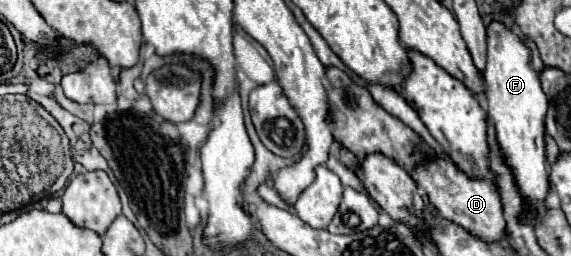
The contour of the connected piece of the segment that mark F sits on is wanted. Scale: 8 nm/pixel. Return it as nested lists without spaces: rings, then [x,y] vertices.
[[[499,20],[487,24],[487,66],[483,76],[487,84],[487,114],[489,120],[495,122],[497,142],[515,172],[523,198],[533,206],[533,212],[539,214],[551,188],[545,156],[545,118],[549,104],[539,76],[531,68],[531,50]]]

